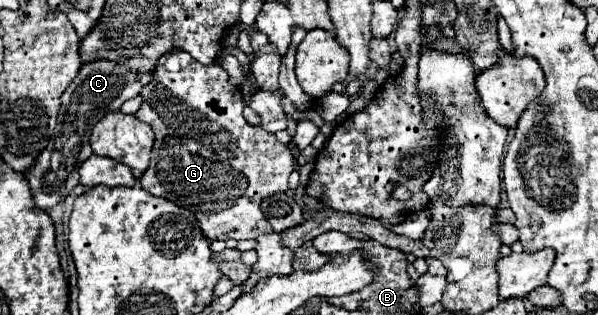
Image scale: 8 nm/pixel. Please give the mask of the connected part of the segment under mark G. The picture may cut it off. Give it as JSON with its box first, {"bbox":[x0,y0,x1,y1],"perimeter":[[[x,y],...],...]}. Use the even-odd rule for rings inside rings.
{"bbox":[134,47,294,241],"perimeter":[[[180,47],[170,49],[164,57],[174,58],[166,58],[165,64],[158,64],[154,69],[154,79],[140,91],[142,105],[134,113],[136,119],[148,123],[156,133],[150,169],[146,169],[140,179],[142,189],[154,197],[190,209],[198,219],[204,237],[210,241],[256,239],[262,233],[272,233],[260,203],[268,195],[284,193],[288,189],[288,177],[294,171],[288,147],[278,145],[278,139],[272,133],[246,123],[242,117],[244,101],[240,89],[230,83],[226,71],[218,63],[202,65]]]}

